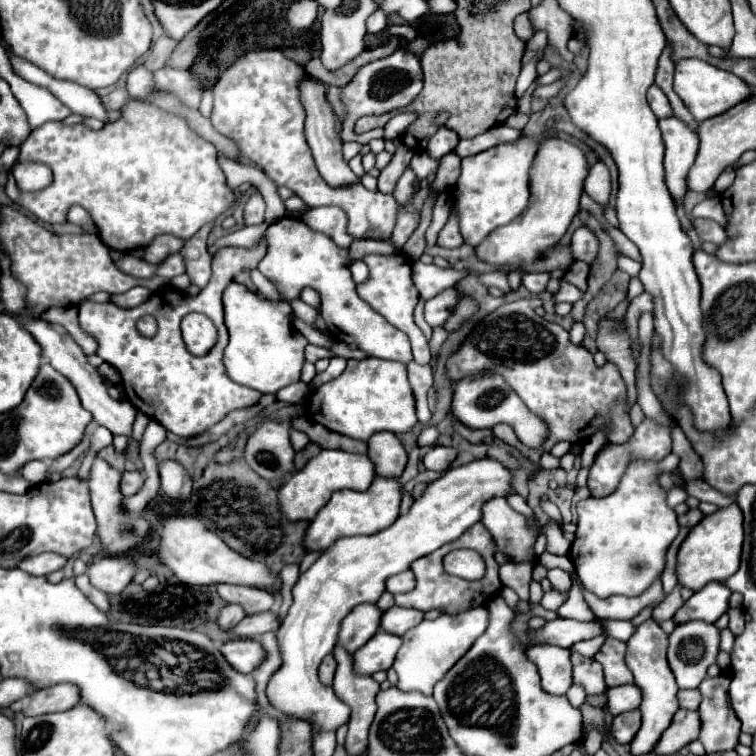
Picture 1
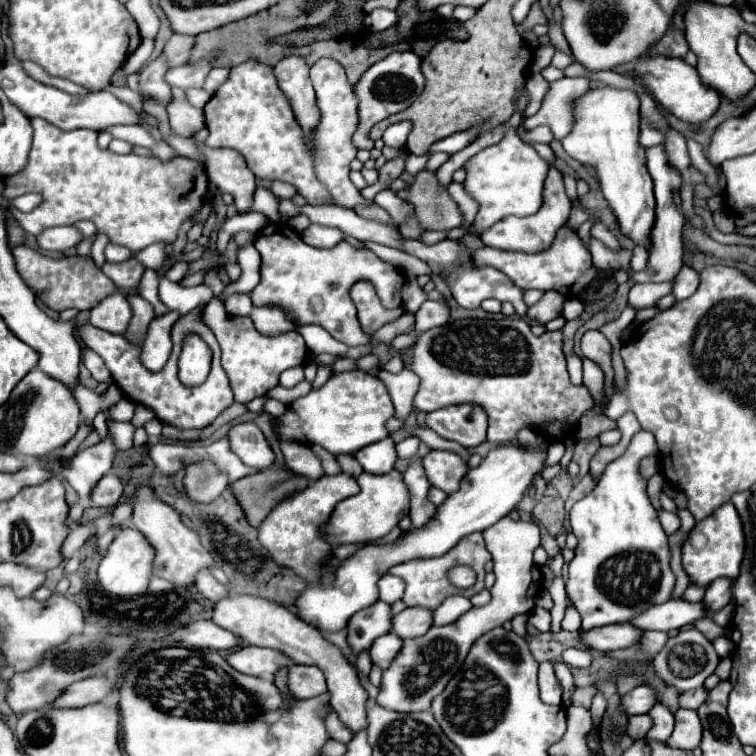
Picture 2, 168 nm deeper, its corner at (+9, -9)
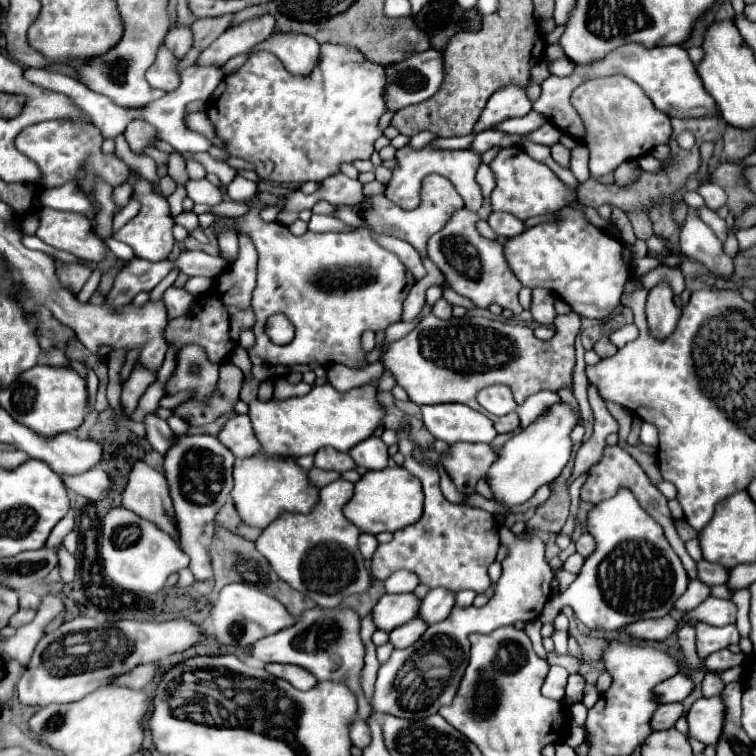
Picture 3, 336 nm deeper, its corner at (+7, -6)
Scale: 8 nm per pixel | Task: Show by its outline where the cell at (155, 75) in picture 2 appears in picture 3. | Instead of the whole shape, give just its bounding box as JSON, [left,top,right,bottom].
[165,22,193,58]

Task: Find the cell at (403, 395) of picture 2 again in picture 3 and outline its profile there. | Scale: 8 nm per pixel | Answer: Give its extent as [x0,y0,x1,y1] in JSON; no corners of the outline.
[371,424,499,594]

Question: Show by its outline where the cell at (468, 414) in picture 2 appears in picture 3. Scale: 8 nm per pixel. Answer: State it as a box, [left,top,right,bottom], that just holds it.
[421,404,497,444]

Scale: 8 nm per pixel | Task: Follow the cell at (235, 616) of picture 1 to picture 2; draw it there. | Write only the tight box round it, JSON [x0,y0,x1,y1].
[213,595,369,733]

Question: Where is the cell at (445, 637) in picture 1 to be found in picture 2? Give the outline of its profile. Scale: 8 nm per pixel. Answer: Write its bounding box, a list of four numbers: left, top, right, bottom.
[377,517,541,711]

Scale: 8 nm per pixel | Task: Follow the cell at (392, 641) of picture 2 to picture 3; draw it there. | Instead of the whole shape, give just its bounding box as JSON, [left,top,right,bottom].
[389,618,427,648]

